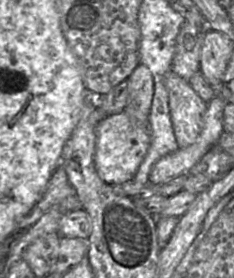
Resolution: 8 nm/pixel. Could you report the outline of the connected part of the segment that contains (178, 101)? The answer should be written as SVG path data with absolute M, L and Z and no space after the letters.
M170 70L165 77L165 87L178 147L186 148L195 143L200 135L208 103L197 95L189 81L173 70Z

